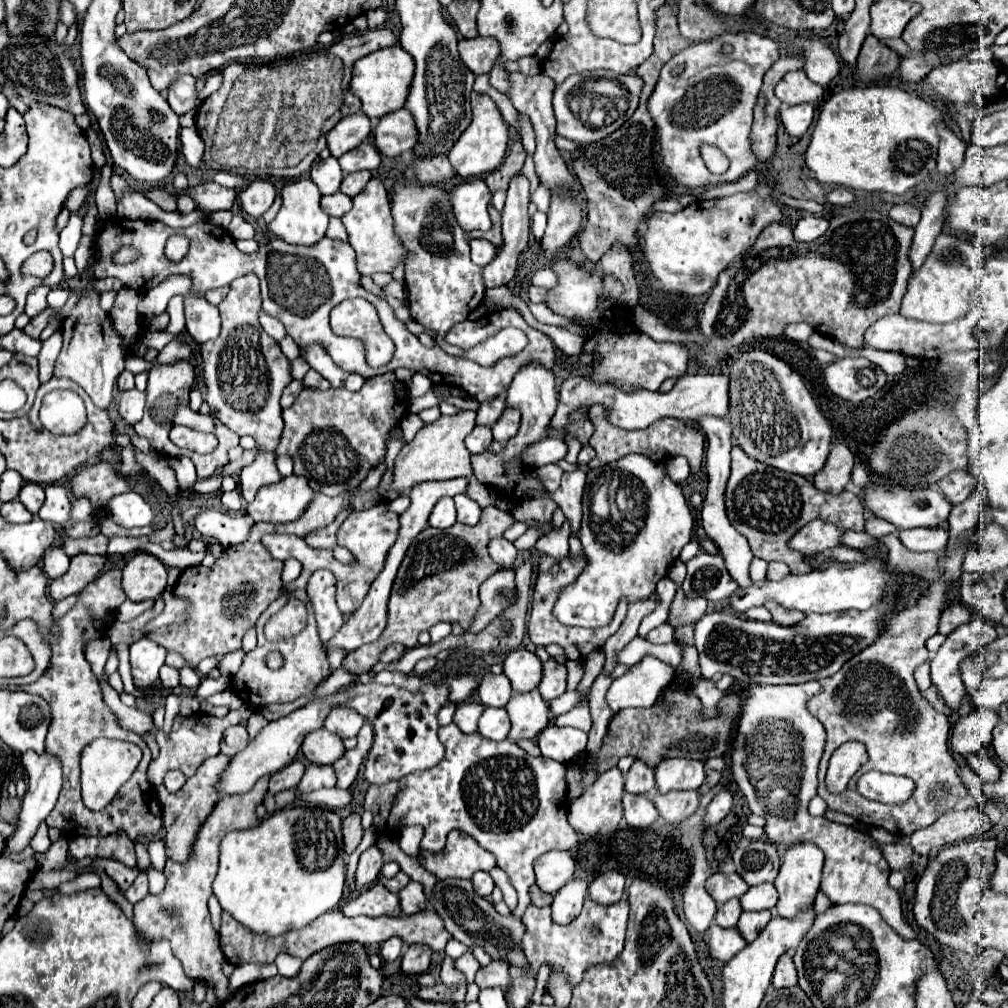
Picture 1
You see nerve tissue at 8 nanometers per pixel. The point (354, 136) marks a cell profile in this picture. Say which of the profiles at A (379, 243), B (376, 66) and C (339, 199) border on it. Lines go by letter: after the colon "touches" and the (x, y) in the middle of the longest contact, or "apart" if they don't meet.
A: apart
B: touches (367, 116)
C: apart

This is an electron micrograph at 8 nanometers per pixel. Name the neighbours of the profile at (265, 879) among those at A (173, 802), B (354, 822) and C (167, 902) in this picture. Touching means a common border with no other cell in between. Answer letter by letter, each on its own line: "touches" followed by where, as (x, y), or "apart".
A: apart
B: touches (342, 836)
C: touches (218, 850)

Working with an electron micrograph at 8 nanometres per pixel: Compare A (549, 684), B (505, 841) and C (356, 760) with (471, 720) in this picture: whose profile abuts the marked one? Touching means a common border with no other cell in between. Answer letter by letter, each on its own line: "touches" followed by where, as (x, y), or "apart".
A: apart
B: touches (463, 731)
C: apart

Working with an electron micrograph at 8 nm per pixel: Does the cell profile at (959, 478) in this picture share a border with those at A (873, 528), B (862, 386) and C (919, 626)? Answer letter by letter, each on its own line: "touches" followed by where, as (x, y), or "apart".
A: apart
B: apart
C: touches (967, 498)

